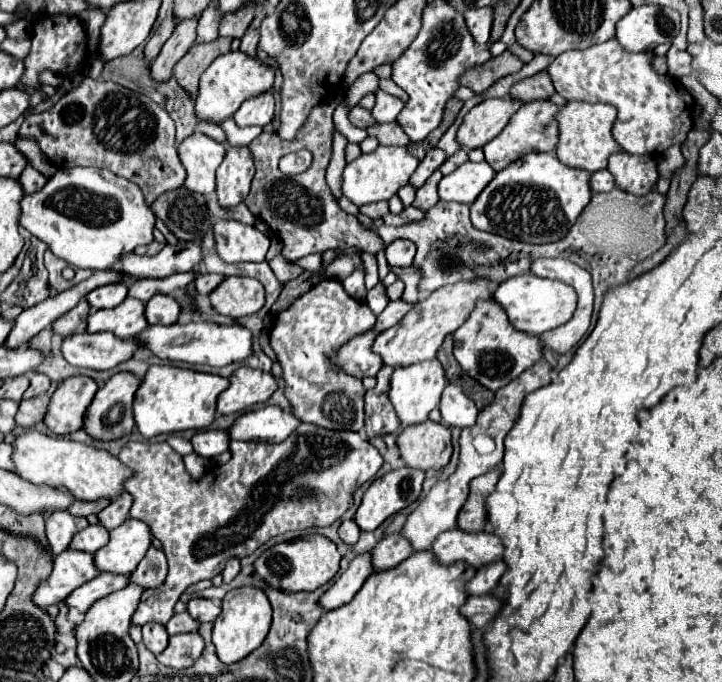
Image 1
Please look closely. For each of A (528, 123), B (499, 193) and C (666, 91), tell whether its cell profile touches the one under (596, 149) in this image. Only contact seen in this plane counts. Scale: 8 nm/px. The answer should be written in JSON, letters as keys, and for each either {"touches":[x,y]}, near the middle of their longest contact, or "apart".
{"A":{"touches":[558,130]},"B":{"touches":[571,166]},"C":{"touches":[615,120]}}

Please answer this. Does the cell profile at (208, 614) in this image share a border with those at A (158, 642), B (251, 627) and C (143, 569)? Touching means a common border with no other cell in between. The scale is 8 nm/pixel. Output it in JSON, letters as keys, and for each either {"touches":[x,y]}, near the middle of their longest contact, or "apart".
{"A":"apart","B":{"touches":[219,614]},"C":"apart"}

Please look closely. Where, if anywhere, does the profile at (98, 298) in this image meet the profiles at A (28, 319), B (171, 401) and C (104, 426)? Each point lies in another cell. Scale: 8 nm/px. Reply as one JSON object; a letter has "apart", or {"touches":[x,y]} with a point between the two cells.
{"A":{"touches":[105,284]},"B":"apart","C":"apart"}

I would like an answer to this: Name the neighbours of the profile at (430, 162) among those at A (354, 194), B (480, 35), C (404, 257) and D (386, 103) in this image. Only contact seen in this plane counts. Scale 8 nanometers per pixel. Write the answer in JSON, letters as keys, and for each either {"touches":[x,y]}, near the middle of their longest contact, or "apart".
{"A":{"touches":[413,172]},"B":"apart","C":"apart","D":"apart"}

